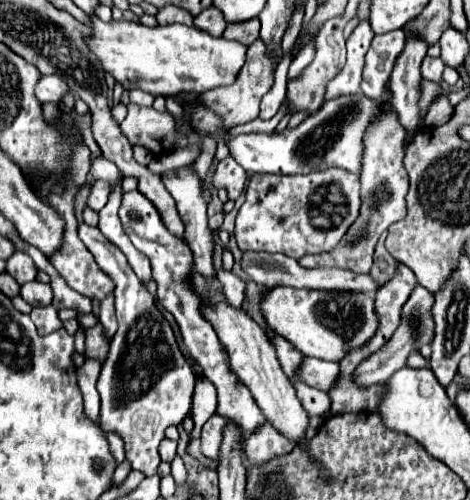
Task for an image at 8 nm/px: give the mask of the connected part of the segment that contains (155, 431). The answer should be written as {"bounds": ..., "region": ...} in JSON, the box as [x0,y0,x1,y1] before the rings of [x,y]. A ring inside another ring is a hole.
{"bounds":[78,223,196,477],"region":[[[84,223],[78,227],[78,237],[94,255],[100,269],[116,283],[114,295],[120,327],[110,341],[108,357],[98,377],[98,393],[102,399],[100,427],[104,433],[122,437],[126,459],[134,471],[142,471],[146,477],[152,477],[158,473],[158,445],[164,439],[164,429],[178,425],[190,413],[196,377],[190,369],[190,361],[176,343],[170,323],[160,313],[146,285],[136,277],[136,273],[132,273],[132,267],[120,249],[116,249],[96,227]],[[114,393],[132,393],[134,399],[114,403]],[[164,393],[180,393],[180,399],[168,397]]]}

